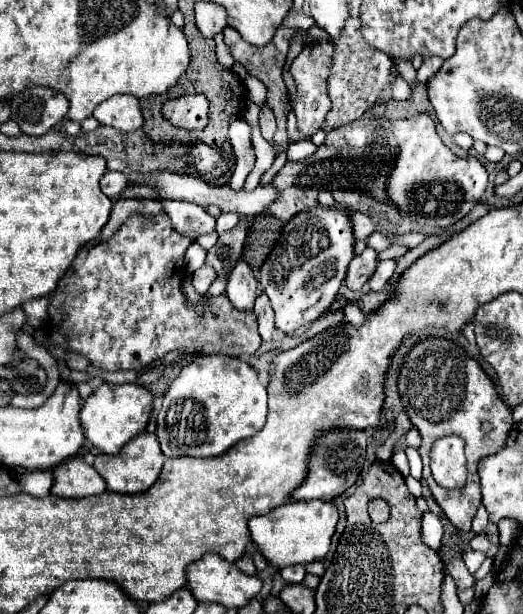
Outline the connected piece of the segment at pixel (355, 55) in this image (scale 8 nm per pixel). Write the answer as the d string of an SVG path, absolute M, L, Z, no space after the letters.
M349 17L345 21L345 27L341 29L341 35L333 39L333 57L331 57L331 67L329 67L329 79L327 79L327 93L333 103L329 115L327 115L327 125L331 127L341 127L347 125L355 119L359 119L369 107L377 105L383 101L383 91L389 85L389 75L391 75L391 59L387 55L367 47L363 43L361 31L359 31L359 21Z

